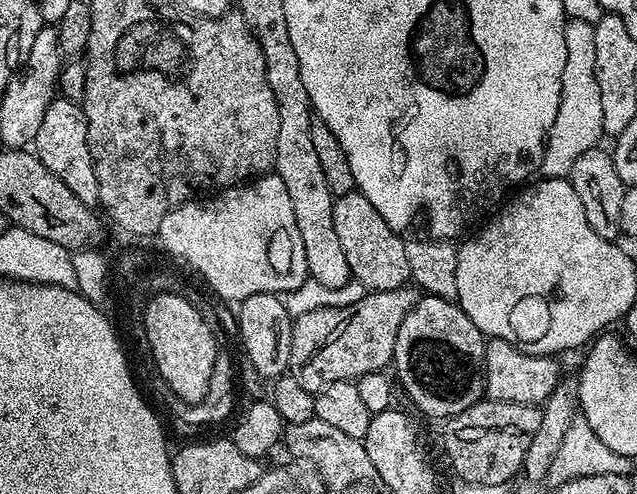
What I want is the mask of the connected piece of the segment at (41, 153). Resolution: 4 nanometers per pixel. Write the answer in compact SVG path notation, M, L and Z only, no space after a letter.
M53 98L50 106L46 106L46 115L42 118L42 126L38 126L38 134L34 141L36 157L78 198L83 204L96 206L100 203L98 194L98 174L96 163L90 154L88 145L88 123L83 107L77 101Z

